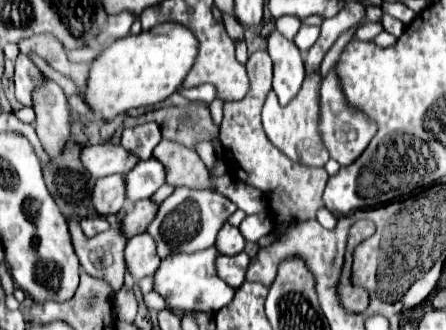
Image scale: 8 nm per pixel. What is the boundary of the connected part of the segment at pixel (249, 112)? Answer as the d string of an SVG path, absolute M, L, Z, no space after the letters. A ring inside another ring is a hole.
M256 51L250 55L246 67L248 75L252 75L252 89L242 101L224 103L224 119L220 125L222 152L226 152L226 159L231 159L231 165L236 165L234 175L239 180L266 193L268 211L278 225L288 225L294 219L306 221L322 207L322 191L326 187L328 173L324 167L304 167L284 159L284 155L280 155L280 151L276 151L276 147L268 141L260 123L260 113L268 93L272 91L272 59L266 51Z

